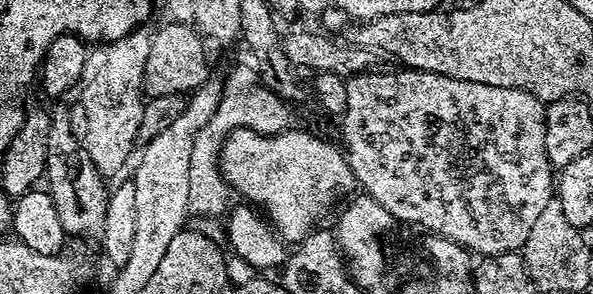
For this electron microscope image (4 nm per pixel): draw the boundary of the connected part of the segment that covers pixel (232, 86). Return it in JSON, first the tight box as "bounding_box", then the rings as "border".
{"bounding_box":[188,64,291,219],"border":[[[252,64],[239,65],[225,77],[220,105],[211,121],[196,135],[191,153],[188,203],[192,214],[213,219],[226,212],[225,207],[228,197],[231,197],[231,190],[221,173],[219,162],[225,138],[239,128],[256,129],[266,135],[284,132],[291,123],[288,109],[288,104],[277,93],[262,84]]]}

